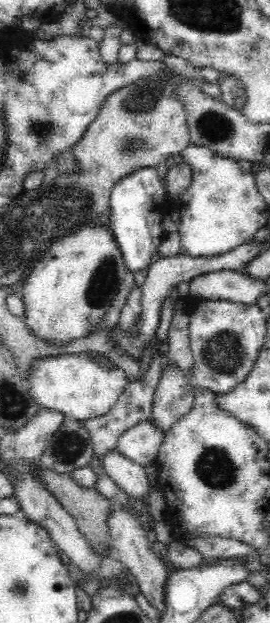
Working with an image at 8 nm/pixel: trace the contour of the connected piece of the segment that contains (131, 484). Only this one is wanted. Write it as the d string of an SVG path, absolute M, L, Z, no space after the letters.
M111 448L101 457L101 464L108 476L128 496L139 499L144 495L149 496L151 485L147 480L144 466L127 459L115 448Z

